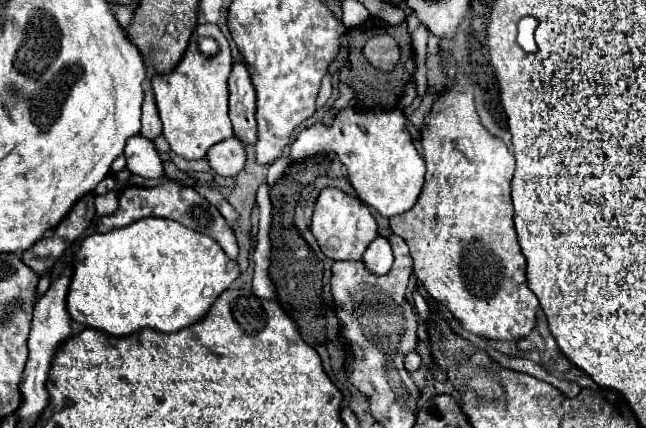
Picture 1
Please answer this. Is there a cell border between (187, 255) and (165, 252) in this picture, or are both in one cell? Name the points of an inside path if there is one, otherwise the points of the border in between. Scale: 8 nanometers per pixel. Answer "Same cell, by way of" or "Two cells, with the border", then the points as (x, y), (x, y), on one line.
Same cell, by way of (181, 247), (168, 249)

